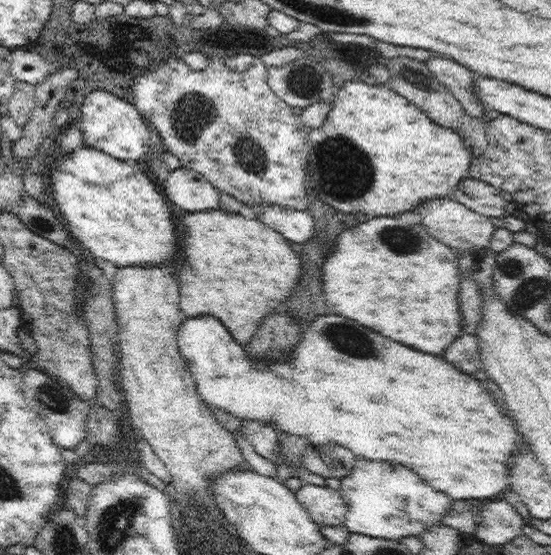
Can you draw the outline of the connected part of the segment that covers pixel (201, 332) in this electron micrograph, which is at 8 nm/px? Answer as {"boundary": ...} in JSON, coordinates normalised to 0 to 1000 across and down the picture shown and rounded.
{"boundary":[[[379,566],[376,569],[361,569],[361,573],[338,573],[338,577],[332,577],[332,584],[325,587],[321,620],[336,654],[339,654],[343,672],[354,681],[358,708],[385,735],[416,741],[416,744],[436,755],[448,753],[457,760],[494,764],[501,773],[561,791],[568,804],[608,798],[633,807],[646,823],[657,822],[673,829],[706,829],[710,834],[742,840],[779,876],[806,886],[824,901],[864,899],[878,905],[906,897],[913,883],[924,881],[924,872],[927,872],[924,832],[931,829],[927,822],[938,818],[953,798],[947,782],[938,777],[938,762],[915,735],[911,721],[897,715],[895,708],[880,697],[873,676],[853,676],[829,667],[829,661],[811,652],[811,647],[804,641],[782,641],[782,638],[750,631],[750,627],[742,627],[735,620],[706,613],[695,602],[688,602],[688,598],[681,598],[673,591],[662,591],[652,580],[644,580],[637,573],[623,573],[623,569],[579,569],[575,577],[568,577],[564,587],[554,598],[546,620],[535,631],[535,645],[525,656],[510,656],[510,652],[503,652],[503,656],[481,656],[481,652],[463,656],[463,652],[456,652],[456,645],[446,640],[443,625],[416,605],[416,598],[408,595],[408,587],[397,580],[396,573]]]}

